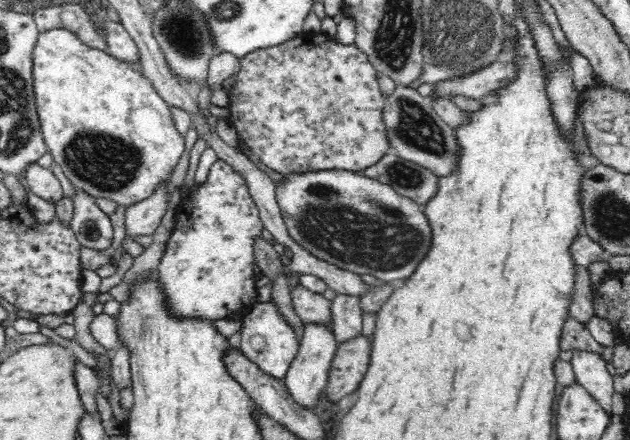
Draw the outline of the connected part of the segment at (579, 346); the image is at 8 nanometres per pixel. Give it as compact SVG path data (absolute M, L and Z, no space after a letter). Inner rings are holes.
M569 316L569 320L563 326L563 338L559 346L565 352L577 352L577 350L581 350L581 352L601 353L607 359L607 362L611 362L614 352L613 348L602 348L591 336L588 329L575 322L571 316Z

